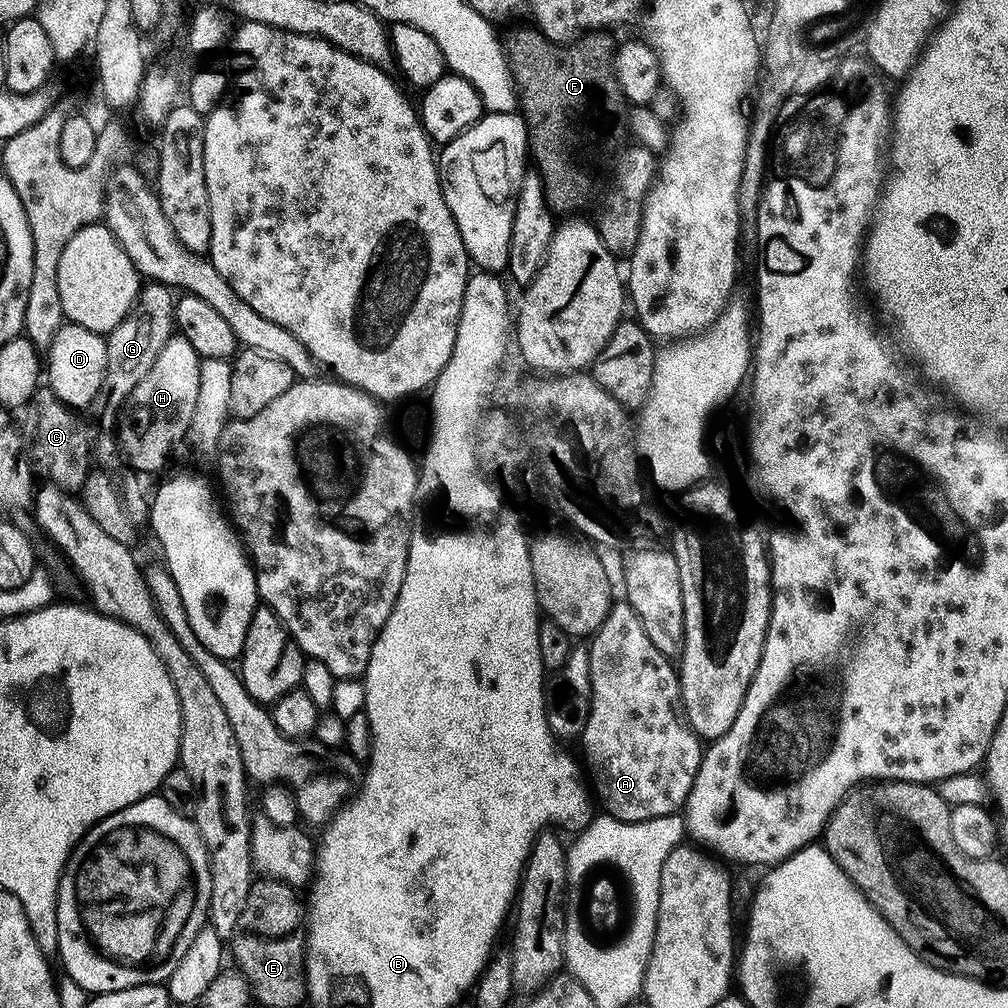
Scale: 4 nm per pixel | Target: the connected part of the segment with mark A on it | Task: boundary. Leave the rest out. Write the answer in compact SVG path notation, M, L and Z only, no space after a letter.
M626 602L613 603L609 607L606 618L591 640L588 657L592 709L584 727L582 743L588 768L592 771L590 784L598 797L599 807L601 804L604 807L601 809L615 820L625 820L631 824L679 813L688 801L694 778L700 769L702 741L678 715L680 682L673 661L661 654L654 642L650 642L650 637L642 630L638 614L634 614Z

